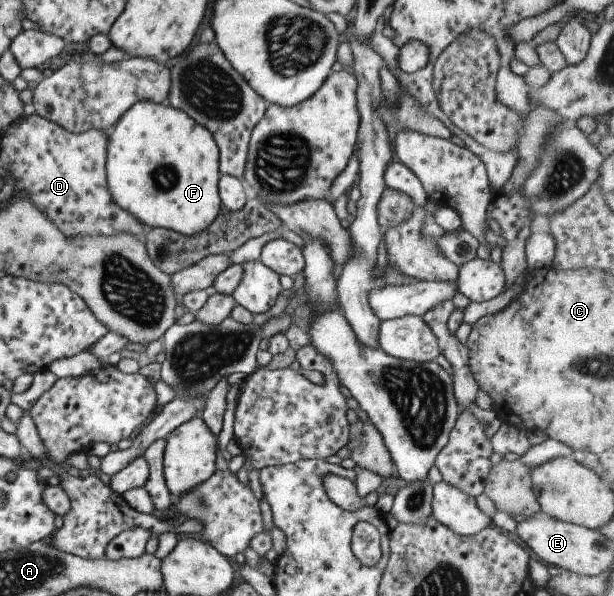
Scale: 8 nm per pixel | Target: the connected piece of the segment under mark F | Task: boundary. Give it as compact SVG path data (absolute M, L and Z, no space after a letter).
M143 100L135 103L108 131L106 175L113 201L148 229L167 228L183 235L207 229L222 209L218 181L220 157L213 134L181 109Z

